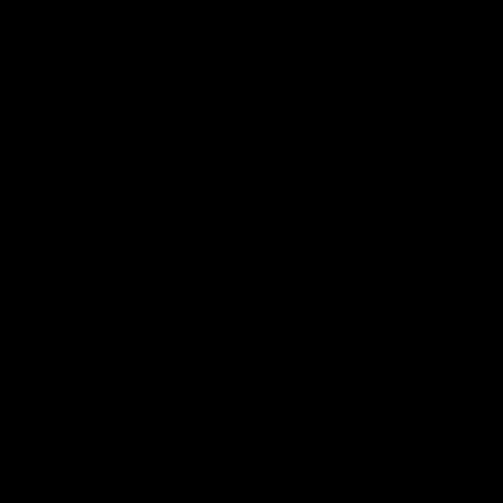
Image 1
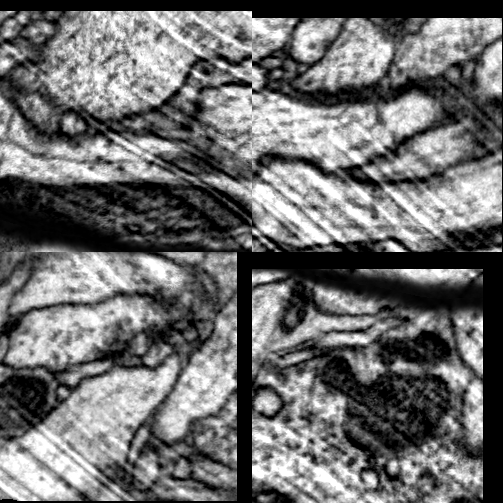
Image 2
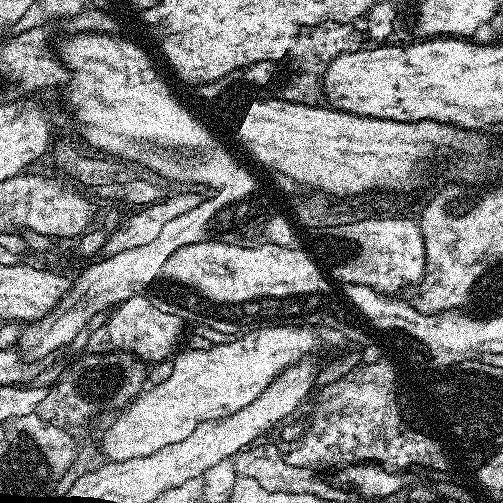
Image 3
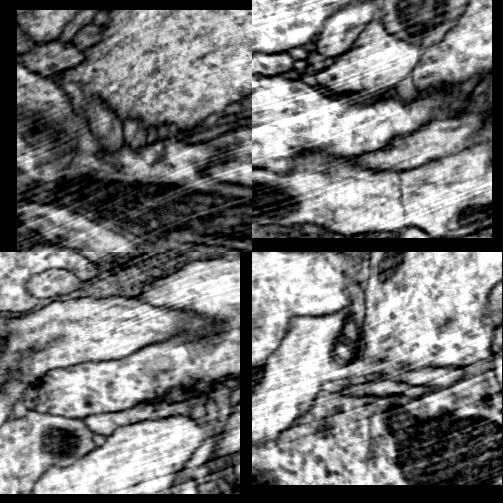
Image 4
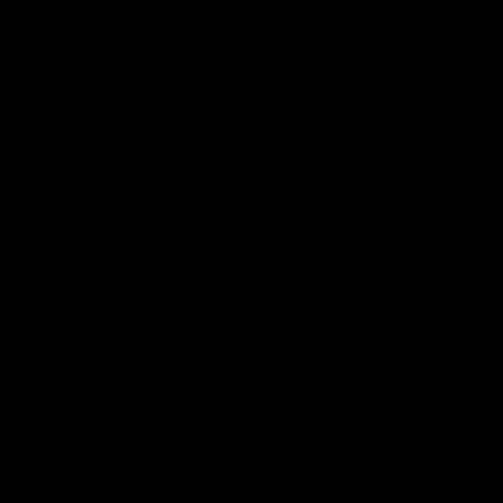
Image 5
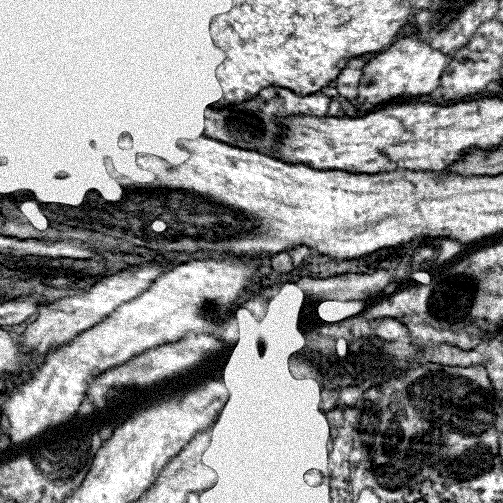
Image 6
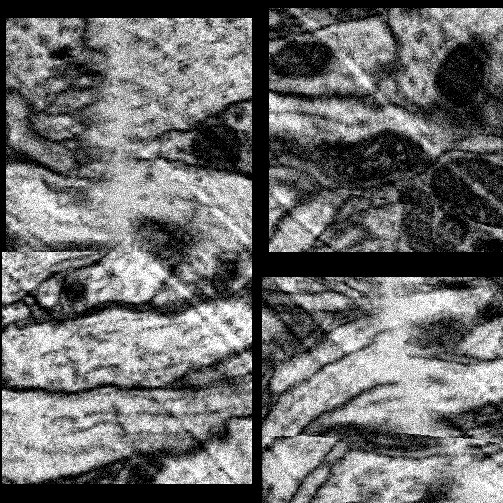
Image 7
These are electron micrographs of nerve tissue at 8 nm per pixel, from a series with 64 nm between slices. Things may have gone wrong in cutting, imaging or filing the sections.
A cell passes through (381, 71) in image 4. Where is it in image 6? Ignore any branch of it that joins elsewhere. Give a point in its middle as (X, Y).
(407, 69)

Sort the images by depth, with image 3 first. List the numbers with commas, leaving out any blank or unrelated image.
3, 7, 6, 2, 4

